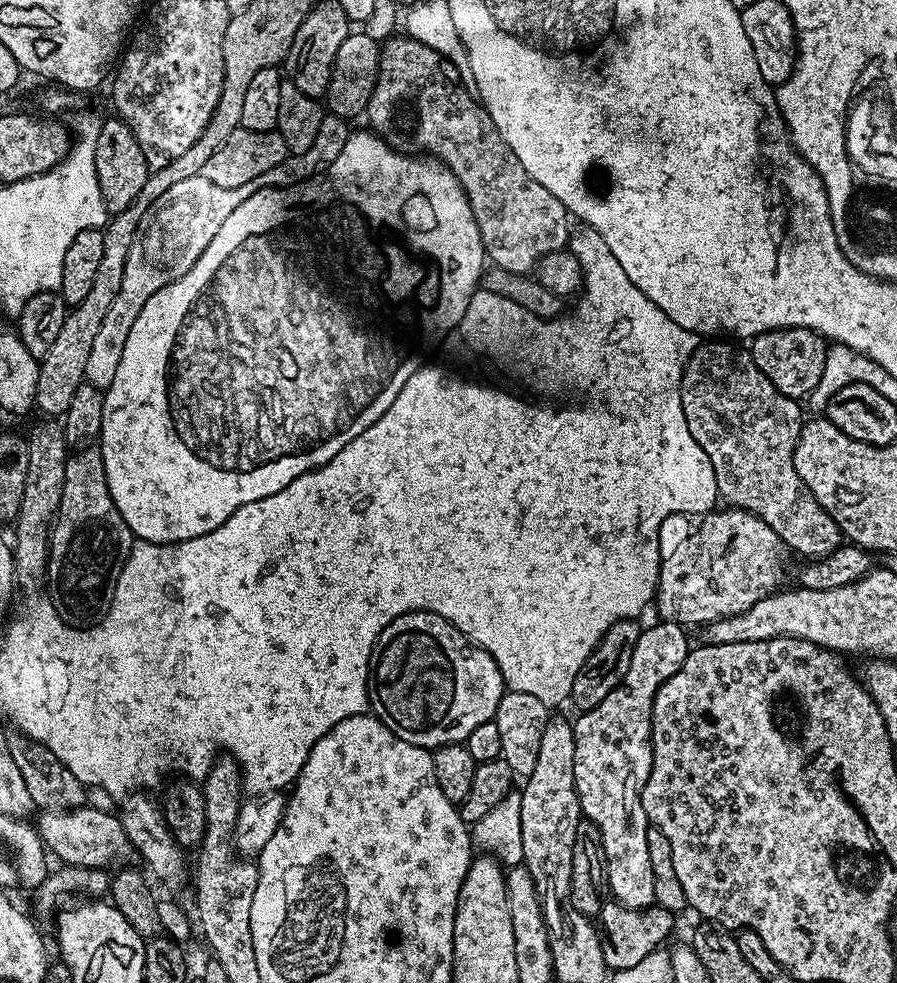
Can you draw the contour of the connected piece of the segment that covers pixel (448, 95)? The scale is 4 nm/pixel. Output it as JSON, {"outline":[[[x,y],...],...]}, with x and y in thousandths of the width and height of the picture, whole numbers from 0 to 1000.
{"outline":[[[438,36],[433,39],[438,41],[426,45],[421,83],[408,115],[408,122],[415,125],[411,126],[414,133],[430,143],[434,151],[452,157],[476,157],[506,176],[524,205],[528,224],[533,226],[541,261],[552,272],[589,279],[609,258],[630,255],[635,239],[633,213],[618,201],[618,197],[613,197],[613,193],[609,193],[609,189],[595,185],[595,181],[586,177],[582,165],[573,161],[573,153],[569,153],[560,136],[555,136],[551,120],[546,120],[540,107],[514,83],[511,71],[494,57],[479,51],[479,47],[470,47],[470,43],[460,37],[445,36]]]}

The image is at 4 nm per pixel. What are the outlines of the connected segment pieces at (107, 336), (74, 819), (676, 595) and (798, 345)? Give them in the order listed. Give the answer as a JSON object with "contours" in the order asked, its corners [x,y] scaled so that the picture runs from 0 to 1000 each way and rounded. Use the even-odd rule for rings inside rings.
{"contours":[[[[322,166],[320,170],[303,171],[298,177],[288,177],[288,181],[274,185],[274,189],[239,189],[234,181],[221,178],[207,181],[190,189],[185,197],[181,197],[165,211],[154,234],[149,238],[149,246],[145,250],[145,258],[140,258],[140,275],[136,279],[136,292],[123,315],[118,315],[118,323],[114,323],[114,332],[105,349],[100,351],[100,361],[96,364],[94,385],[97,390],[113,397],[119,397],[123,389],[127,389],[127,380],[132,376],[132,368],[136,368],[136,356],[140,352],[140,344],[145,340],[145,332],[149,332],[149,323],[158,319],[158,311],[176,295],[192,289],[221,262],[225,262],[225,254],[234,250],[239,238],[247,231],[247,226],[274,205],[274,201],[282,199],[294,191],[311,191],[313,193],[327,186],[326,179],[334,175],[330,167]],[[322,170],[322,171],[321,171]],[[321,171],[321,175],[320,172]],[[326,178],[326,179],[324,179]]],[[[95,820],[78,822],[75,826],[46,825],[43,830],[42,845],[46,857],[59,872],[62,870],[72,880],[116,885],[122,882],[119,879],[148,870],[147,858],[138,843],[137,833],[133,829],[124,830],[111,822]]],[[[808,516],[806,518],[808,521],[803,521],[804,519],[795,519],[784,526],[779,530],[780,534],[750,560],[749,563],[741,565],[736,572],[736,591],[731,597],[731,609],[729,611],[729,620],[737,632],[746,631],[753,635],[761,635],[764,637],[770,637],[770,635],[780,635],[779,637],[788,637],[797,633],[797,631],[804,631],[810,627],[822,627],[827,625],[832,621],[836,621],[836,616],[841,616],[841,612],[845,612],[849,608],[860,606],[862,602],[866,601],[871,597],[870,594],[874,590],[874,564],[876,564],[876,556],[872,547],[867,545],[849,529],[849,527],[842,525],[841,522],[831,521],[825,517]]],[[[868,334],[837,343],[836,357],[845,375],[874,402],[887,408],[900,405],[916,386],[924,351],[902,334]]]]}

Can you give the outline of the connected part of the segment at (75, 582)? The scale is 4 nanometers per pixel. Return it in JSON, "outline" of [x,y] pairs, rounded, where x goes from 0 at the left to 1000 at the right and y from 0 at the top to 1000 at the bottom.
{"outline":[[[107,454],[86,455],[74,470],[69,511],[62,520],[54,554],[51,606],[71,635],[101,639],[120,624],[132,584],[136,584],[140,568],[145,568],[148,552],[145,535],[140,535],[123,503],[115,459]]]}

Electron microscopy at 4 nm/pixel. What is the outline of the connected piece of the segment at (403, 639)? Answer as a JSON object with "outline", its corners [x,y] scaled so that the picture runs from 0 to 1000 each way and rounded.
{"outline":[[[454,623],[444,629],[439,629],[439,633],[435,633],[435,637],[430,637],[430,641],[426,641],[426,645],[419,651],[419,656],[415,662],[415,673],[410,677],[410,715],[414,727],[420,728],[429,739],[439,743],[439,747],[444,747],[444,751],[448,751],[462,759],[470,759],[478,763],[485,763],[498,757],[517,756],[517,752],[531,740],[537,739],[537,734],[552,729],[555,714],[561,710],[563,703],[562,691],[546,664],[520,650],[505,635],[497,633],[497,629],[493,629],[483,623]]]}

